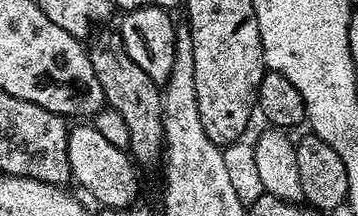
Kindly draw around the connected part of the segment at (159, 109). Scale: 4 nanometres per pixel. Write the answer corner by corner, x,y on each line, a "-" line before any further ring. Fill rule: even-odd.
100,28
87,39
86,49
90,56
90,64
94,66
94,76
98,76
98,84
102,84
104,101
107,109
118,112
126,129
130,131
128,150
137,167
152,166
161,161
164,151
163,136
163,100
161,87
130,56
126,56
126,46
122,44
119,33
115,29

